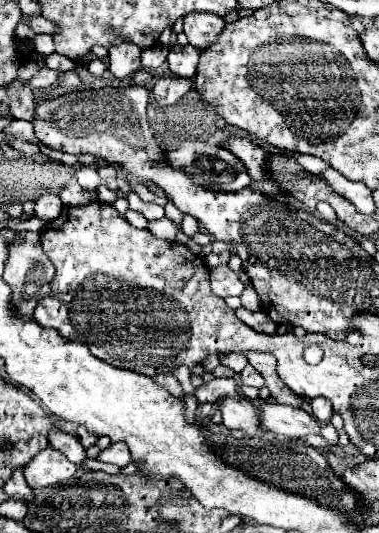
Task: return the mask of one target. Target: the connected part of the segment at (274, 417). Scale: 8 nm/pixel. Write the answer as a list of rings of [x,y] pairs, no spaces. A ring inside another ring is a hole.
[[[278,403],[274,405],[260,405],[260,419],[262,425],[282,437],[290,437],[290,439],[304,439],[306,435],[312,433],[320,433],[322,425],[304,409],[294,409],[294,407],[280,407]]]

